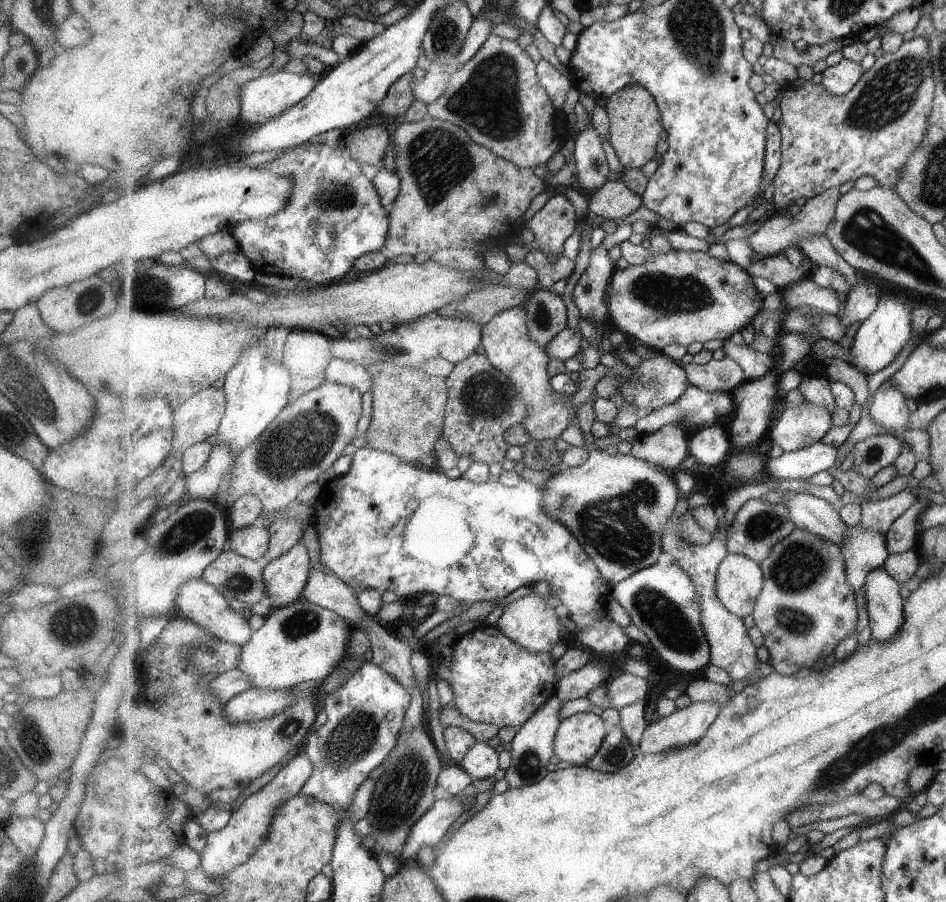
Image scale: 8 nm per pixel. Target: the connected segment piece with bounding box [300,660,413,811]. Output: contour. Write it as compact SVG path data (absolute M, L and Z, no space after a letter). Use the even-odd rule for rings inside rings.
M372 660L365 662L363 666L359 667L357 672L353 673L353 676L335 692L327 694L327 697L324 701L324 710L326 712L327 720L321 725L313 734L307 738L307 745L302 749L307 755L310 756L310 759L315 765L313 774L309 777L309 780L305 783L305 786L300 790L306 797L313 797L315 800L320 800L325 804L332 805L337 811L347 811L350 806L353 804L354 796L359 790L361 784L365 782L371 776L371 772L385 763L388 758L392 755L392 752L397 746L400 735L404 730L404 722L406 719L406 712L408 711L409 705L412 703L412 697L410 692L397 680L397 677L394 677L391 673L385 672L384 668L381 668L379 665L376 665Z

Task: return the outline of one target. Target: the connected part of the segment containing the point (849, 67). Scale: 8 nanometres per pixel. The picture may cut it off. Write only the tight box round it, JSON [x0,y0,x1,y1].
[821,58,864,95]

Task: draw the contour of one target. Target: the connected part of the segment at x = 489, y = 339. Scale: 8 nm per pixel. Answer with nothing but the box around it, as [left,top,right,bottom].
[482,305,609,440]

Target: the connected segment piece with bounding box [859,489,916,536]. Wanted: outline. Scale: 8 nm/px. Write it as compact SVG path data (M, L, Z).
M903 489L896 495L881 500L871 500L862 502L861 506L861 524L863 530L870 529L878 534L886 536L893 523L905 514L913 504L915 504L916 495L909 489Z

